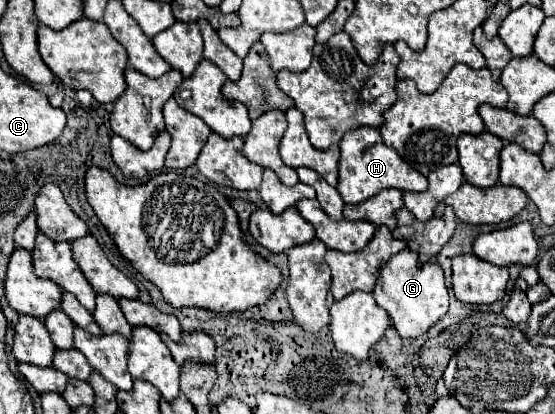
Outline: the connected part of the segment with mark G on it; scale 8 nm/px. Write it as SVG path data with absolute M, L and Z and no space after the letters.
M410 249L396 253L380 269L380 287L374 287L376 303L392 319L392 327L400 337L420 337L424 335L440 317L448 311L448 289L444 285L444 271L438 263L418 263L418 255Z

